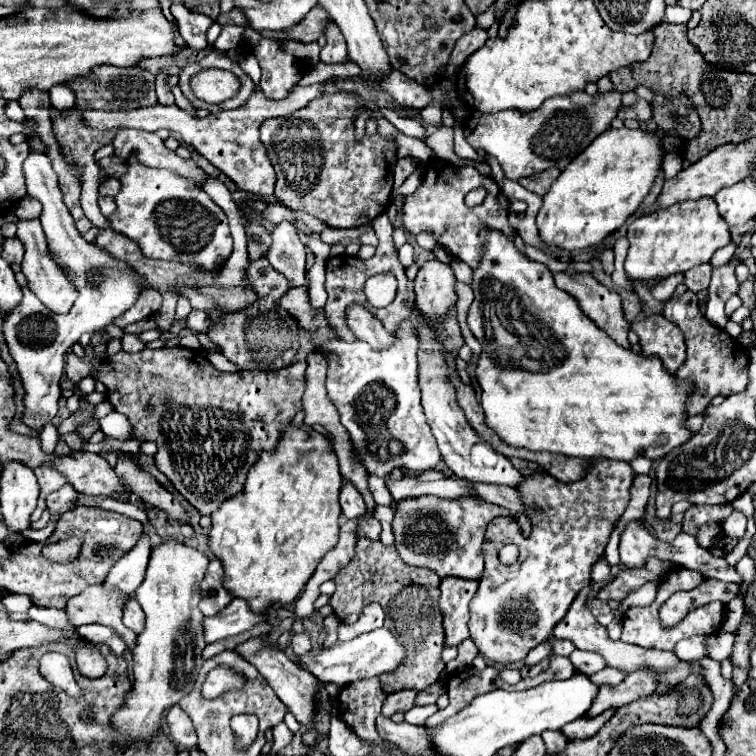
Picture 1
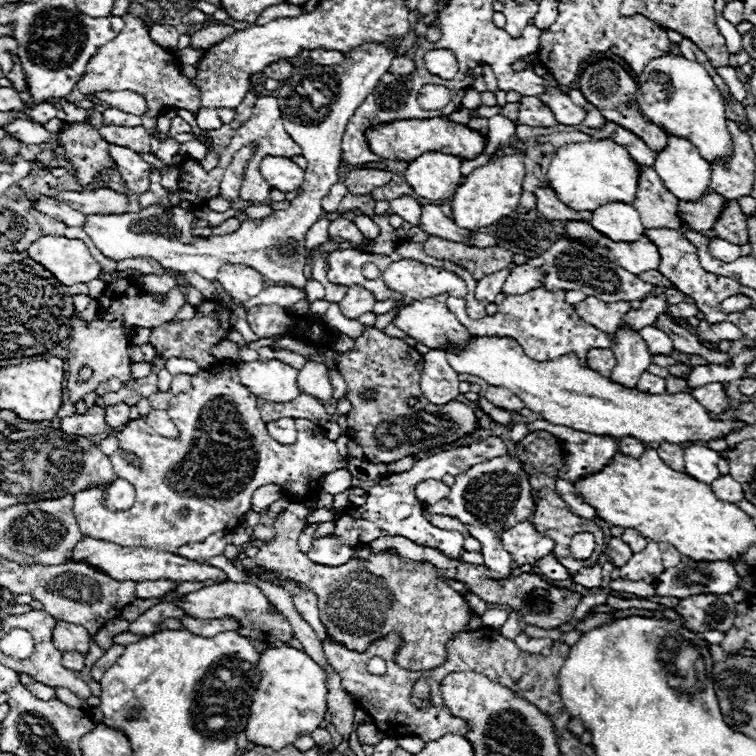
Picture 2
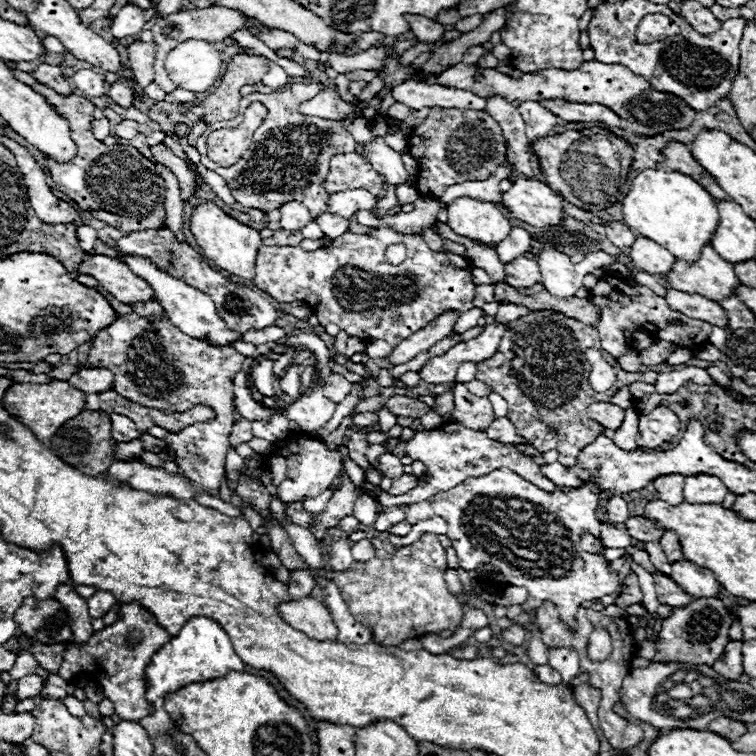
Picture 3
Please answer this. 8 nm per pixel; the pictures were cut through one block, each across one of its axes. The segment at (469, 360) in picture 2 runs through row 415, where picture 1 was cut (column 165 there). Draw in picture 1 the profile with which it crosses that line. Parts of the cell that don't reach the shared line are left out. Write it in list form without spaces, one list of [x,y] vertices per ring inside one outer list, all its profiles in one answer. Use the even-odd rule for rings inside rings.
[[[168,538],[160,546],[152,548],[146,578],[136,588],[134,598],[140,602],[142,610],[146,612],[146,626],[144,632],[138,634],[136,650],[134,650],[134,688],[126,698],[126,704],[112,716],[112,724],[122,734],[130,736],[132,740],[148,740],[156,730],[162,726],[162,712],[168,710],[172,704],[178,704],[196,682],[198,670],[202,668],[202,650],[206,646],[204,640],[204,614],[200,612],[200,580],[204,580],[204,572],[208,570],[208,556],[190,548],[176,538]]]

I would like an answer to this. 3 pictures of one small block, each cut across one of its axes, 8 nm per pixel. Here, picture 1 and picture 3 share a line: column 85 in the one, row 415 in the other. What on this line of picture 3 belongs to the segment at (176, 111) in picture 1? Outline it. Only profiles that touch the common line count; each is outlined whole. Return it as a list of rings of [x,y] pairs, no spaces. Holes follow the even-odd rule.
[[[112,414],[110,418],[112,418],[112,438],[116,442],[130,442],[140,436],[136,424],[130,418],[124,418],[120,414]]]

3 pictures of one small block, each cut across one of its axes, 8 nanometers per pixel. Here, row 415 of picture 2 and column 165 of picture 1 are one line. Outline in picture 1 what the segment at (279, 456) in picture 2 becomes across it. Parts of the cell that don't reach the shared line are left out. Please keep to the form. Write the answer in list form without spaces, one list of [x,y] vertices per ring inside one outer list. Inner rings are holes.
[[[130,158],[128,164],[128,172],[120,178],[122,190],[116,194],[118,210],[108,218],[112,228],[138,242],[148,258],[200,264],[204,268],[224,264],[232,254],[232,236],[228,218],[212,198],[173,171],[142,166],[136,158]]]

